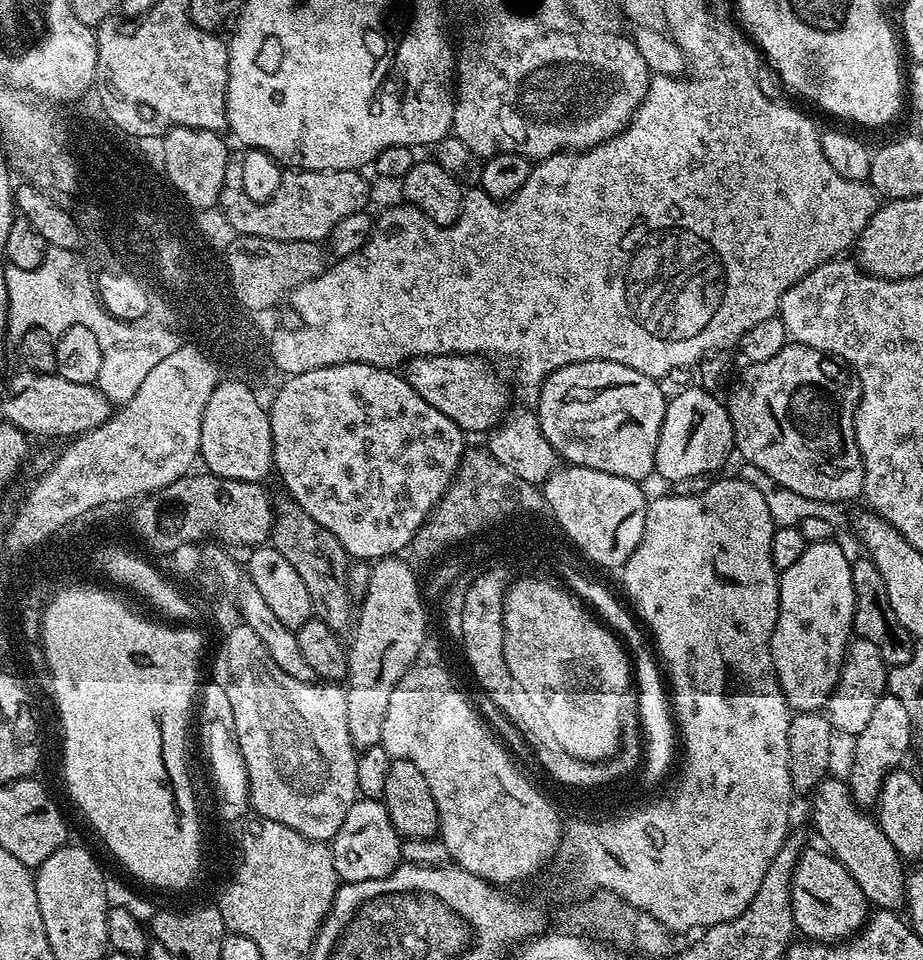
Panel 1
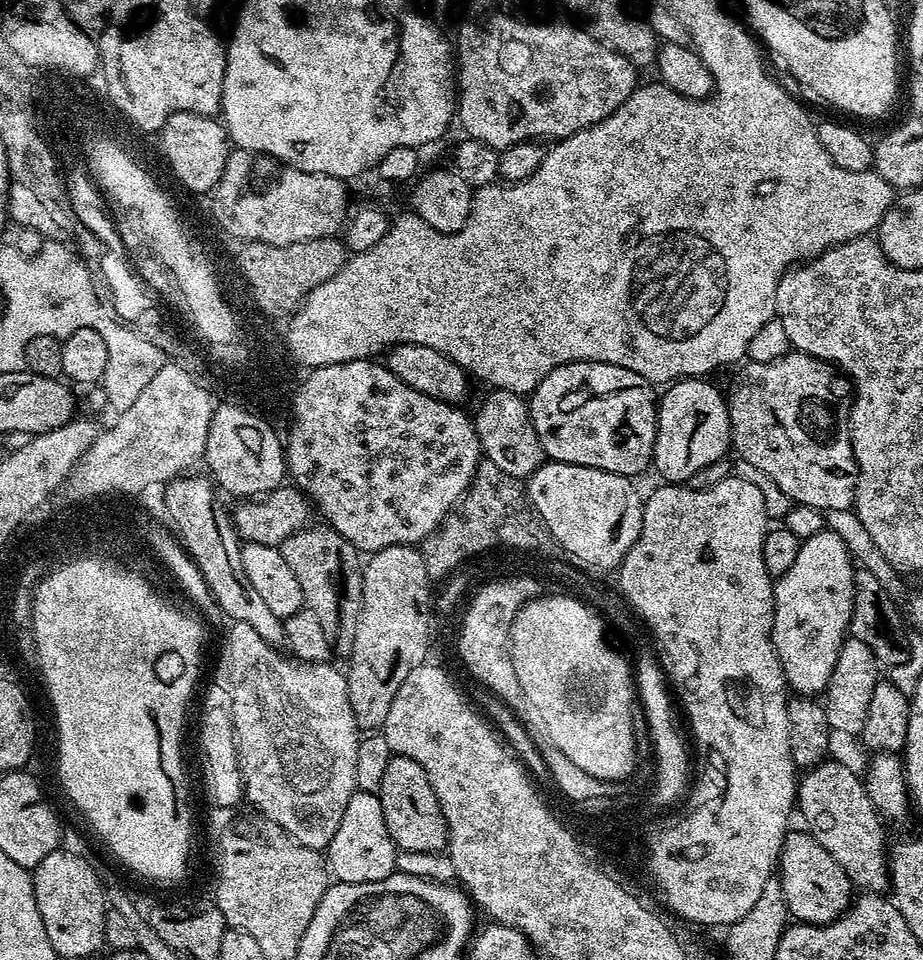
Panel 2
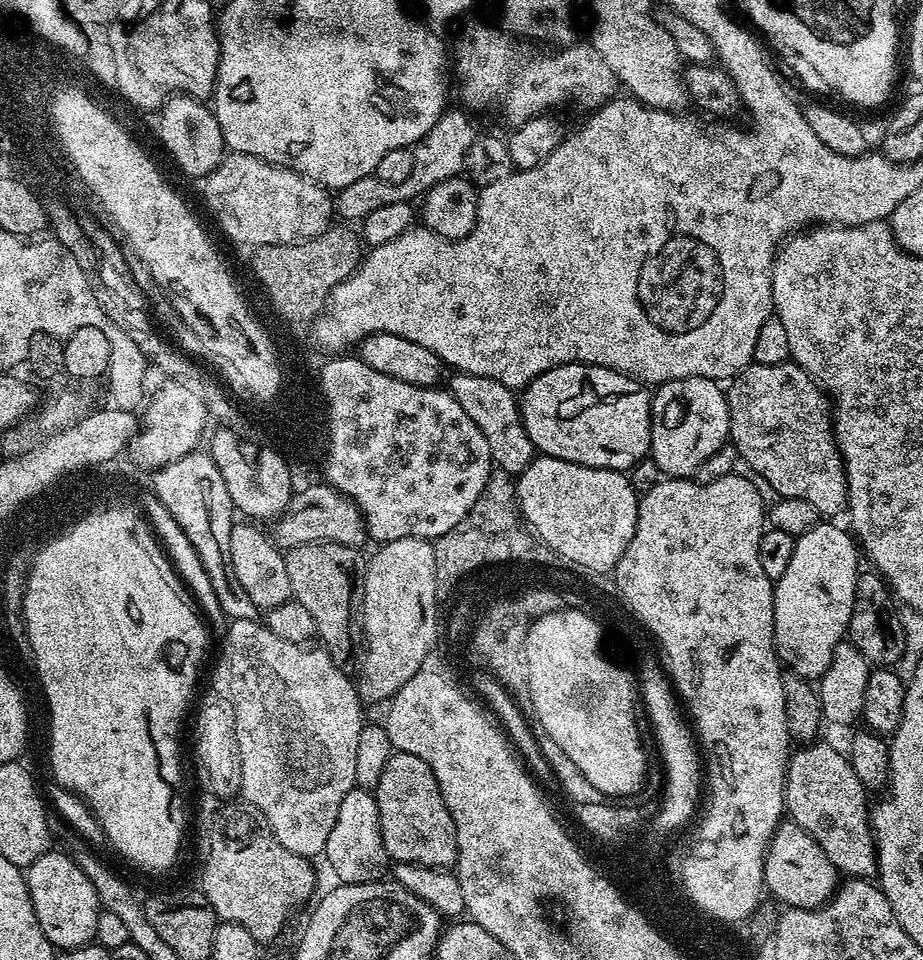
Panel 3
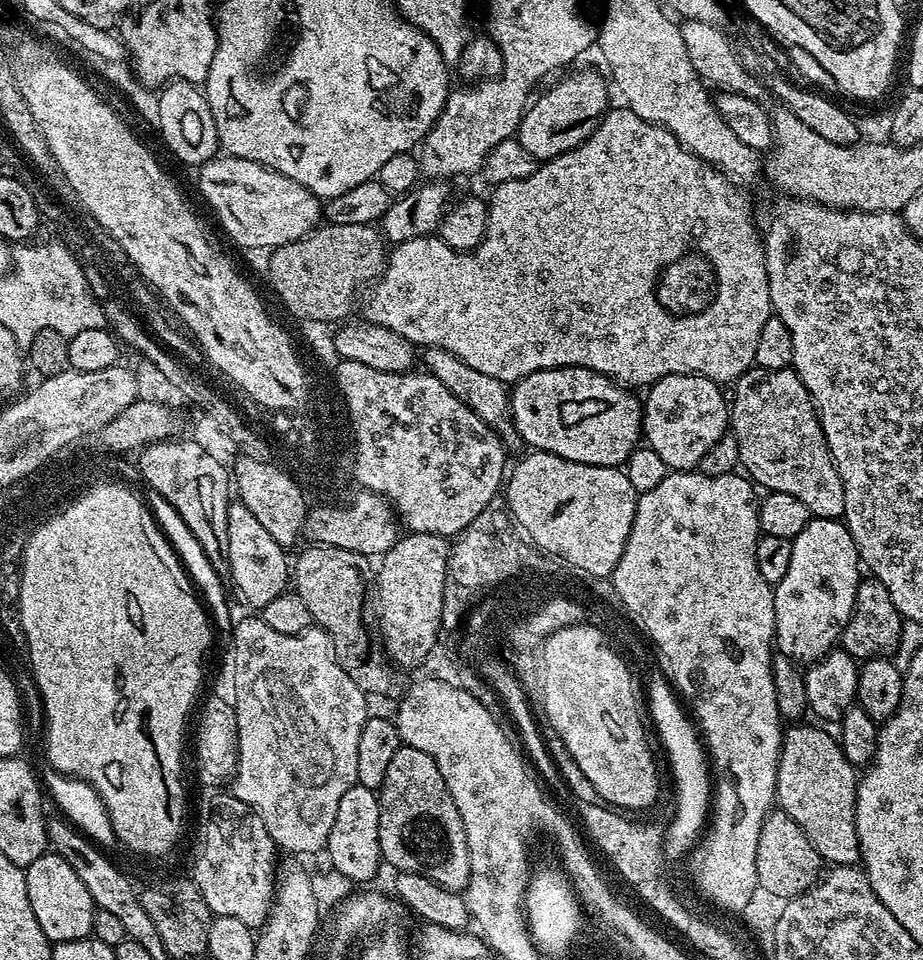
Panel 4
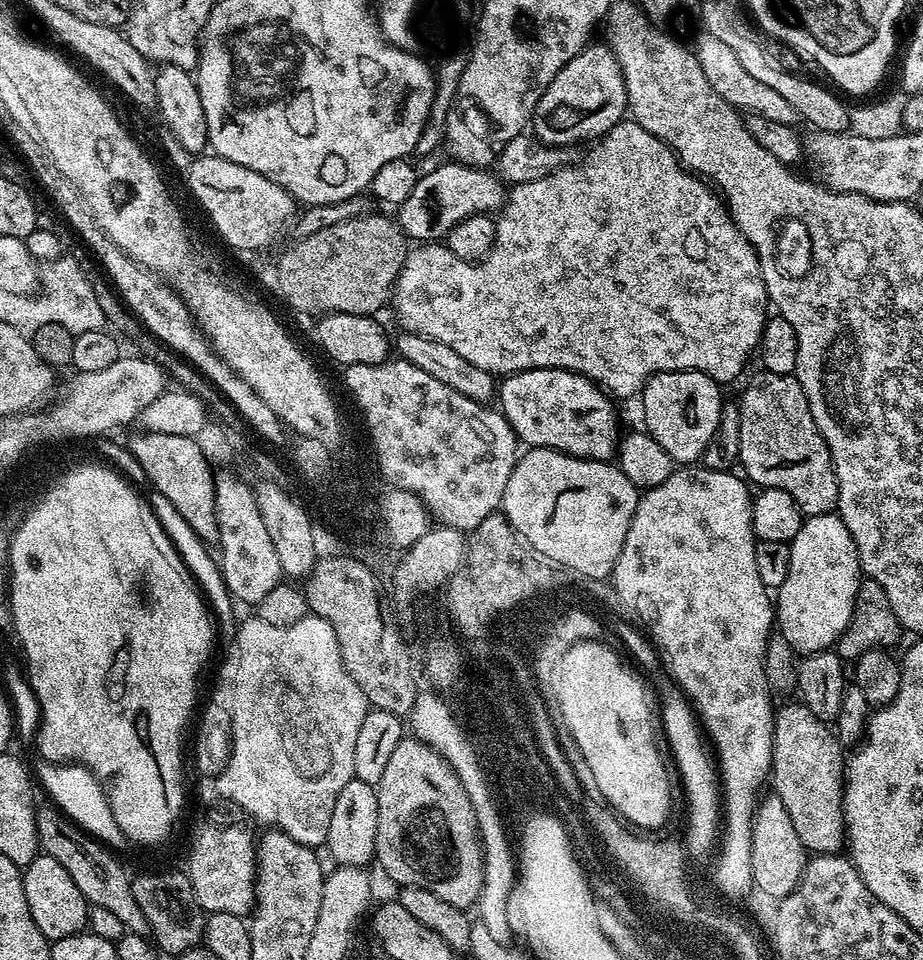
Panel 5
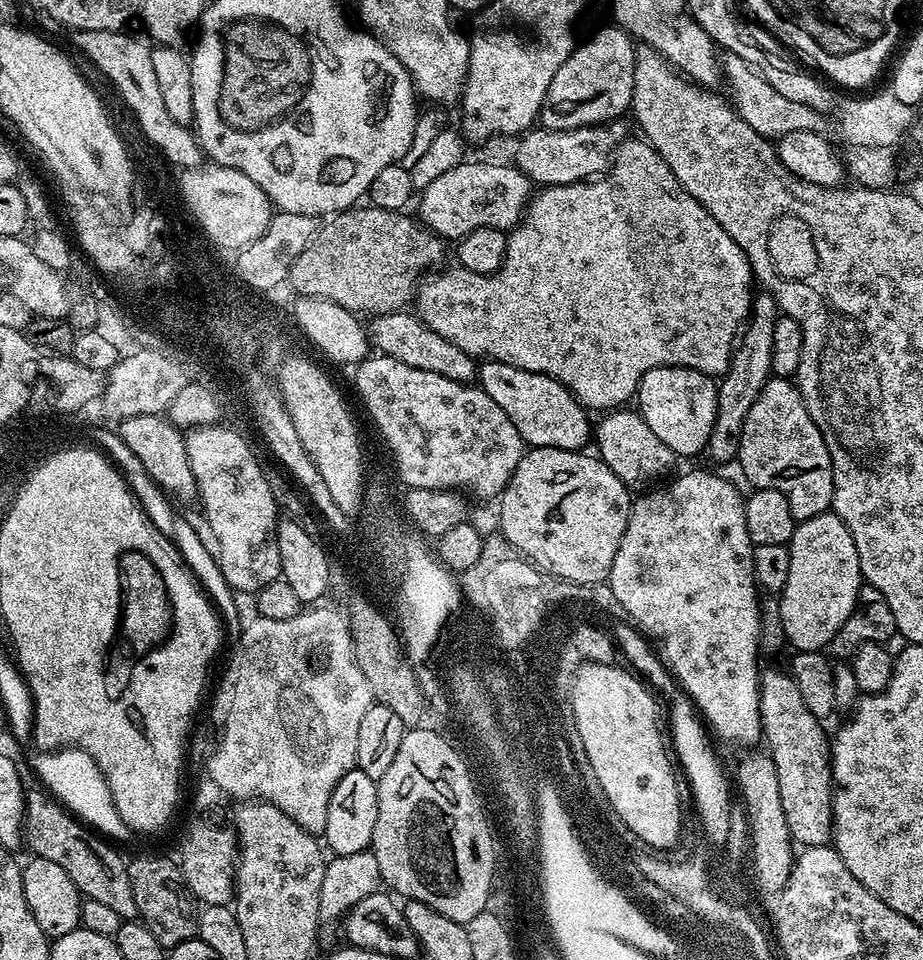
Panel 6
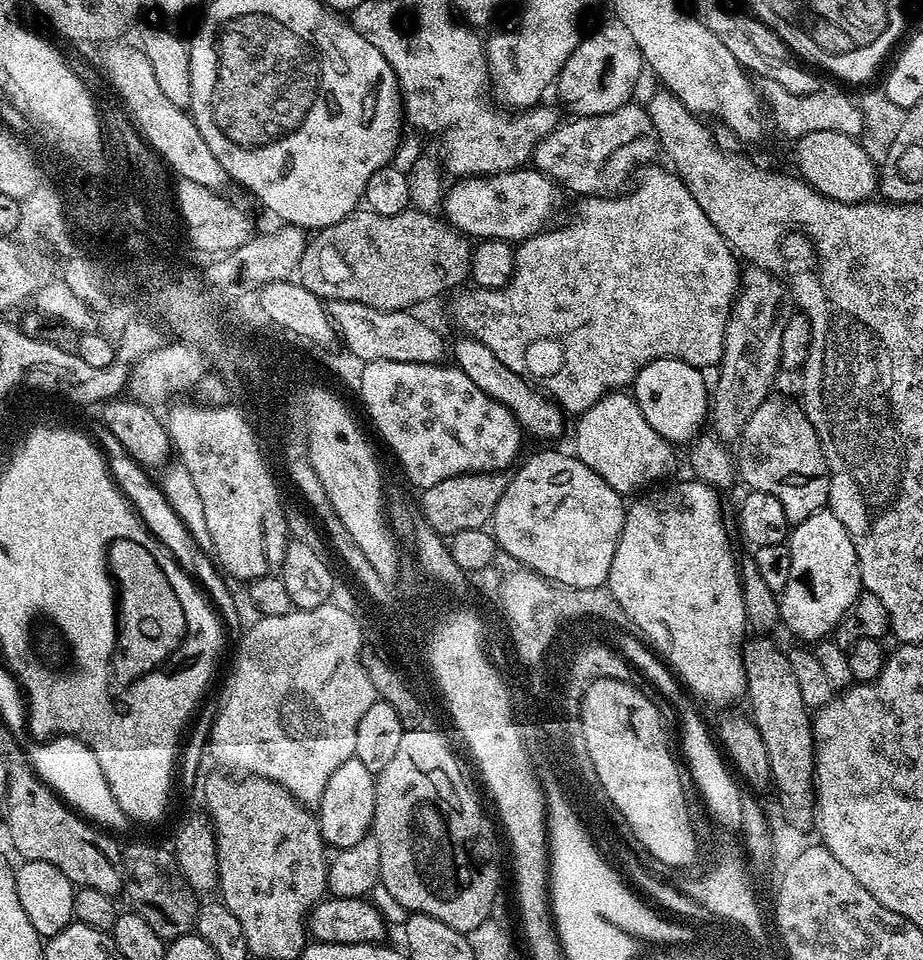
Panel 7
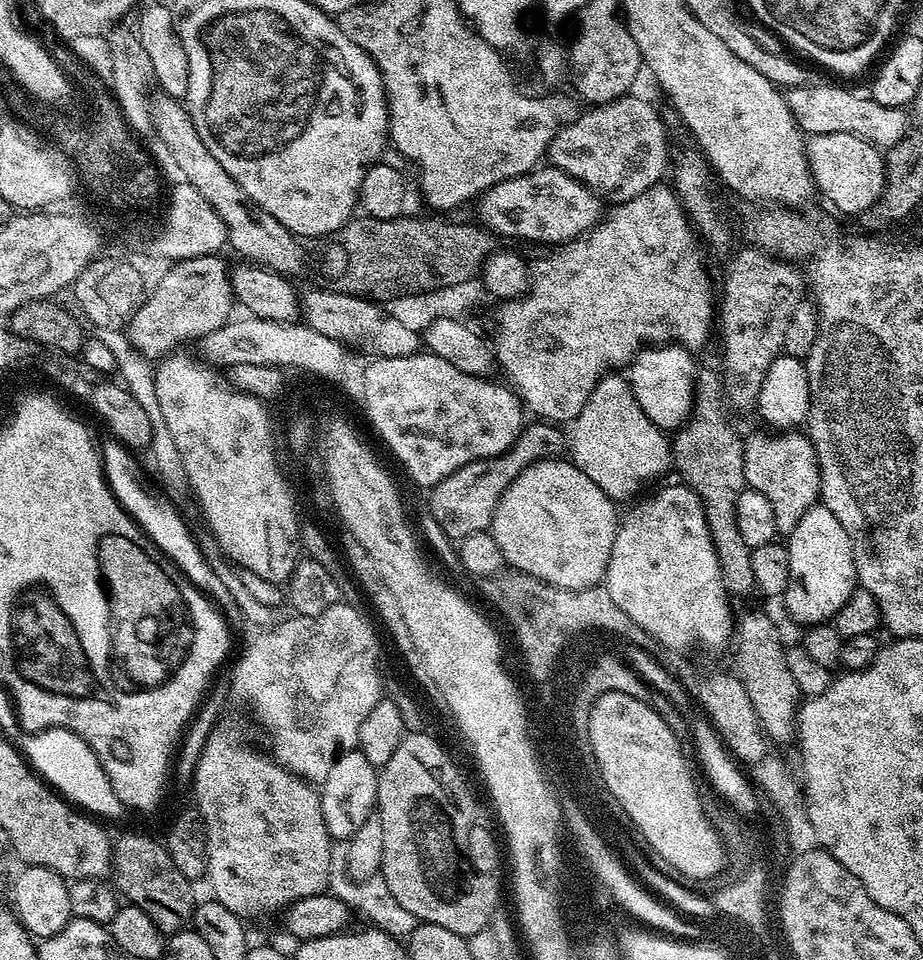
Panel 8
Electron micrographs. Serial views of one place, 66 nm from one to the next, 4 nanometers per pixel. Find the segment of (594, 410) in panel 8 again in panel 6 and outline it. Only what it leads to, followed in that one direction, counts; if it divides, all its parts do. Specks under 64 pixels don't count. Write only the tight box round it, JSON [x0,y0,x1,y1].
[594,408,678,488]

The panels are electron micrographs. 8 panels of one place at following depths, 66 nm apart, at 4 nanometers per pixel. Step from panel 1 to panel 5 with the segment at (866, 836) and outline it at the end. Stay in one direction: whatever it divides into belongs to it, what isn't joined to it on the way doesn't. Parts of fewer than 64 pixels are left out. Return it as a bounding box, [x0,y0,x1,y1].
[770,702,846,856]

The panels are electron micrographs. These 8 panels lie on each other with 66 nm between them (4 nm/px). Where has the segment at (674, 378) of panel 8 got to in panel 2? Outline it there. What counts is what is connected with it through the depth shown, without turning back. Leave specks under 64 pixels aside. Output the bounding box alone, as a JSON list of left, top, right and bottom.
[652,378,733,482]

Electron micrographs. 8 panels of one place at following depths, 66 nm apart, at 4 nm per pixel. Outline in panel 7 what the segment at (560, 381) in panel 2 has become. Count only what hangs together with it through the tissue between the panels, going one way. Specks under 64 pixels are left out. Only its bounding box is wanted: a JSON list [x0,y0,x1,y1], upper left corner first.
[450,338,566,440]

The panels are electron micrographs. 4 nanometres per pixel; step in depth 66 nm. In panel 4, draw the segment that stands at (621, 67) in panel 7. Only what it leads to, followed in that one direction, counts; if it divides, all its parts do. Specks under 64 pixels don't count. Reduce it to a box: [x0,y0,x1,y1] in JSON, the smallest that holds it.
[514,71,610,162]

